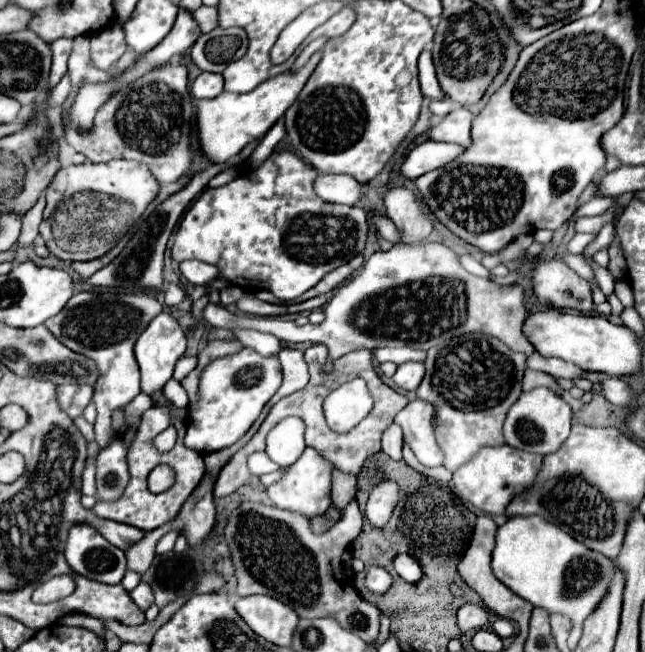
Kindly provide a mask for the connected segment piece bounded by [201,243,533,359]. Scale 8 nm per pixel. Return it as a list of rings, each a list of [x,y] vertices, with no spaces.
[[[417,243],[417,245],[393,245],[389,251],[377,251],[369,257],[365,267],[351,277],[351,281],[345,281],[341,287],[337,287],[333,301],[325,307],[325,321],[319,325],[295,325],[295,321],[283,321],[279,317],[251,317],[251,315],[233,315],[223,305],[209,303],[205,305],[201,319],[207,321],[213,327],[223,327],[229,331],[235,329],[255,329],[261,333],[271,333],[279,341],[287,345],[295,343],[323,343],[329,349],[329,357],[337,359],[349,351],[355,349],[377,349],[377,347],[355,347],[355,345],[381,345],[381,347],[413,347],[413,349],[431,349],[433,345],[443,343],[445,339],[451,339],[453,335],[461,333],[489,333],[505,341],[513,351],[521,351],[529,355],[533,347],[523,337],[521,323],[525,321],[525,305],[523,305],[523,287],[521,285],[507,285],[501,287],[489,279],[475,277],[467,273],[461,263],[457,261],[457,255],[441,245],[441,243]]]

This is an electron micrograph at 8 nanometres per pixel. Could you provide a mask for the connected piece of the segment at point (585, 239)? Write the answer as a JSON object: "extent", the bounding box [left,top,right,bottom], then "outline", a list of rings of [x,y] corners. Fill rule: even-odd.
{"extent":[569,233,595,253],"outline":[[[577,233],[577,235],[571,239],[571,243],[569,243],[569,251],[571,251],[571,253],[583,253],[585,247],[587,247],[589,243],[593,243],[593,241],[595,241],[595,235],[593,235],[593,233]]]}

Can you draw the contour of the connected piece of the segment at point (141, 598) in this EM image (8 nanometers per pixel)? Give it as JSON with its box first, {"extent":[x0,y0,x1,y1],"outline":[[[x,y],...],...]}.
{"extent":[129,581,153,611],"outline":[[[141,581],[133,591],[129,591],[129,595],[131,595],[131,599],[137,603],[137,607],[139,607],[141,611],[147,611],[149,605],[153,603],[153,591],[151,591],[149,585],[143,583],[143,581]]]}

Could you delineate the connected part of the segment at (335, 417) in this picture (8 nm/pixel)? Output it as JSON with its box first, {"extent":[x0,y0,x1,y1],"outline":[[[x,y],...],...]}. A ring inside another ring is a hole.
{"extent":[325,379,373,433],"outline":[[[353,379],[341,385],[325,399],[327,425],[337,433],[351,431],[373,407],[373,399],[363,379]]]}

